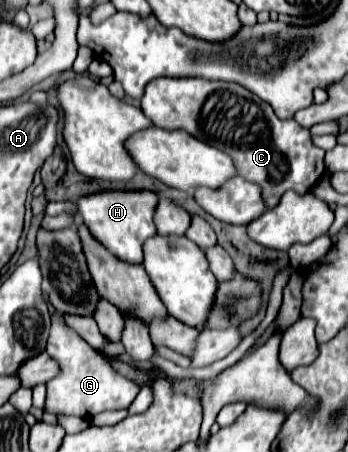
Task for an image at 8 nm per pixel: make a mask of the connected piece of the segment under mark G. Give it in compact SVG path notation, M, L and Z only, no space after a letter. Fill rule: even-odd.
M54 312L52 314L52 326L50 326L50 338L46 352L60 362L62 372L46 384L48 396L44 404L44 412L54 416L80 416L90 420L94 414L104 410L120 410L128 408L132 400L136 398L140 386L126 380L122 374L110 368L108 360L96 352L92 346L88 346L66 322L64 314Z

